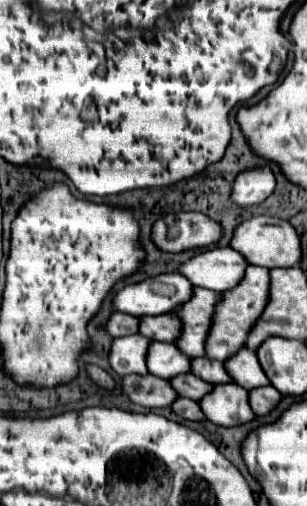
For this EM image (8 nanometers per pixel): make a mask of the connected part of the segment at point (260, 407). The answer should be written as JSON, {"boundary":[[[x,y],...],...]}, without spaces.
{"boundary":[[[258,387],[250,391],[250,405],[256,415],[270,415],[282,401],[282,395],[274,387]]]}

